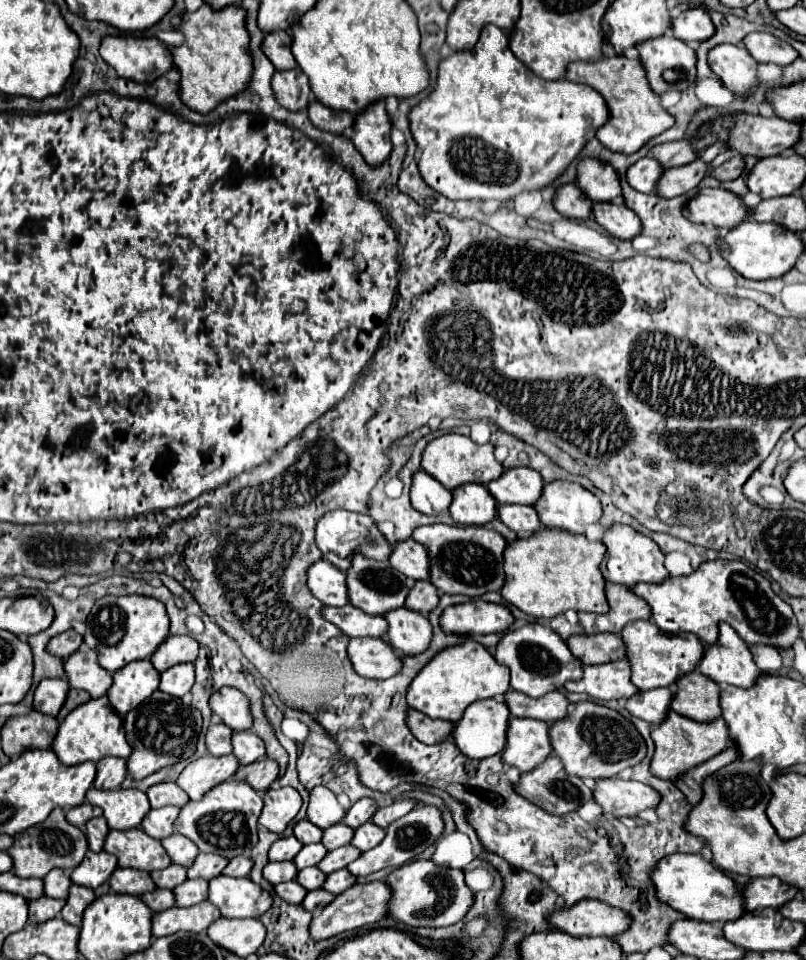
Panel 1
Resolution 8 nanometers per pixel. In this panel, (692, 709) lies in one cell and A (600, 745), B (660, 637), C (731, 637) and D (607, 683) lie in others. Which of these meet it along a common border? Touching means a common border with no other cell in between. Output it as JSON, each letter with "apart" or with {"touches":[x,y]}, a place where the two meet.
{"A":"apart","B":{"touches":[682,677]},"C":{"touches":[707,677]},"D":"apart"}

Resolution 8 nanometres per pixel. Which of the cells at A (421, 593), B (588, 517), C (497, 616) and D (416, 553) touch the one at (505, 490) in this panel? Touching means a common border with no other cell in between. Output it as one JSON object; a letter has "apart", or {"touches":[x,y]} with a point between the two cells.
{"A":"apart","B":{"touches":[539,495]},"C":"apart","D":"apart"}

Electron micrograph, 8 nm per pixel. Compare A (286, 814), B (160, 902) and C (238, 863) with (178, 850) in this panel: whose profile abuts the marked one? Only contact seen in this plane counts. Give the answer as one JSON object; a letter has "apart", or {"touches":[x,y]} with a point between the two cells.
{"A":"apart","B":"apart","C":"apart"}

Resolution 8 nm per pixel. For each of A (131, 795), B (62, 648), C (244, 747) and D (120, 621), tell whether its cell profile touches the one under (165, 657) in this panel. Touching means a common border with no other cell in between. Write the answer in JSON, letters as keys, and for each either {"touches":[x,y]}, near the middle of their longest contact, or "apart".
{"A":"apart","B":"apart","C":"apart","D":{"touches":[159,646]}}

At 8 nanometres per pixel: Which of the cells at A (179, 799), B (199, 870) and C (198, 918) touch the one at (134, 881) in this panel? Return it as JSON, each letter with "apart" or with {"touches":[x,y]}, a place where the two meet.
{"A":"apart","B":"apart","C":"apart"}

